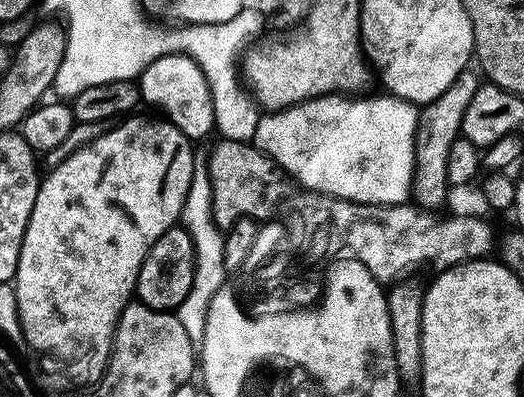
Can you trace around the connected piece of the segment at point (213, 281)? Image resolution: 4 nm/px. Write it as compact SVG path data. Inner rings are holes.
M206 165L195 166L192 181L188 189L188 197L184 197L184 205L180 216L181 222L192 237L194 246L194 276L192 289L188 289L188 297L176 308L180 325L184 325L188 337L196 345L201 344L204 329L208 325L208 309L212 305L212 297L226 284L228 272L224 269L224 241L223 228L214 219L212 197L214 190L210 184L210 169Z

